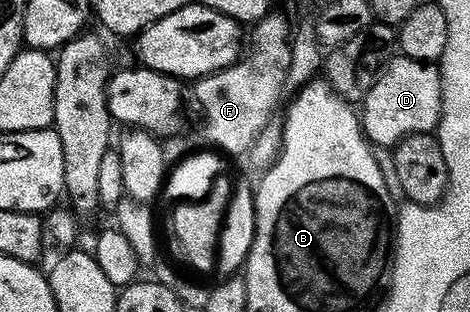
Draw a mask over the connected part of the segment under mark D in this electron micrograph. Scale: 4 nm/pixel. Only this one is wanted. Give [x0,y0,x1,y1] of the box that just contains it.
[361,56,443,147]

